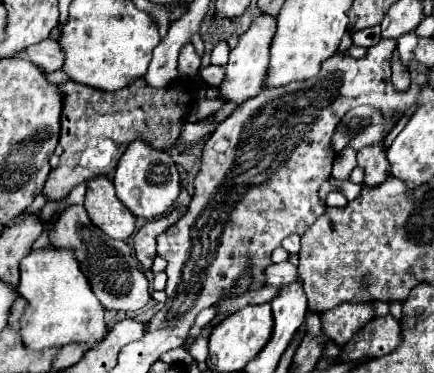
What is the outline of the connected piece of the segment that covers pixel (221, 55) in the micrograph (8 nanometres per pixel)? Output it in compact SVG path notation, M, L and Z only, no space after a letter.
M220 42L216 44L216 48L212 50L212 64L216 66L226 66L228 62L228 44L226 42Z

